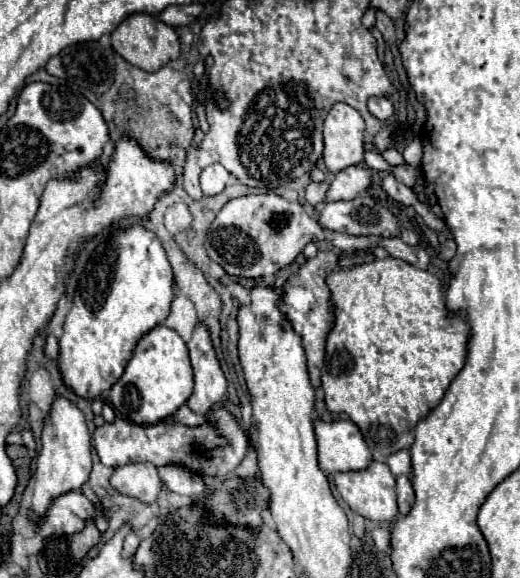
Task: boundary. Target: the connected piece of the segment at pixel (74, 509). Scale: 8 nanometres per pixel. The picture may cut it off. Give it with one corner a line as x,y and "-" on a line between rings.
65,492
57,496
47,508
43,522
37,524
37,534
43,538
51,534
73,534
83,528
89,518
97,518
97,504
87,500
81,492

